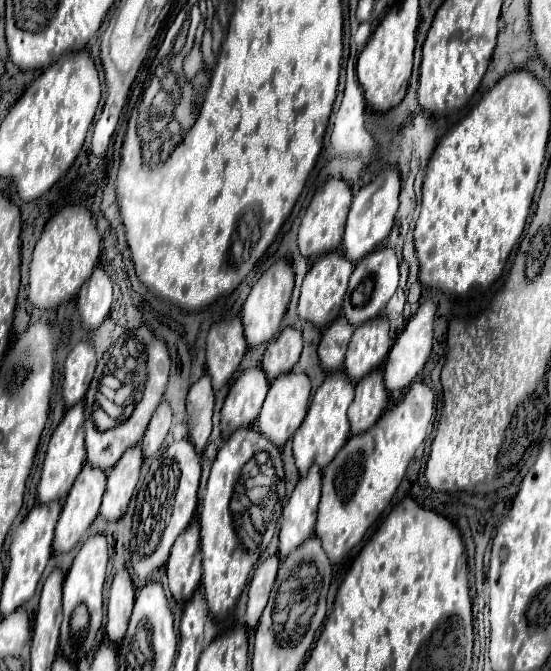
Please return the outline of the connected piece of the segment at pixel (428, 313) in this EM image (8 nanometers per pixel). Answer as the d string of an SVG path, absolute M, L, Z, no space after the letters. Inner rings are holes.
M426 301L420 305L420 309L416 311L416 315L408 321L406 329L402 331L402 335L396 339L388 361L384 365L384 381L386 381L386 389L390 393L402 391L406 389L412 379L420 373L420 369L426 365L430 353L432 353L432 323L434 323L434 315L436 315L436 303L434 301Z

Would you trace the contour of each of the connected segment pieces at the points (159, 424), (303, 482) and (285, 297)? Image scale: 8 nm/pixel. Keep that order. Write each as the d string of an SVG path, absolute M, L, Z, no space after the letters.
M162 401L162 405L158 405L146 433L144 433L144 439L142 439L142 453L144 457L150 457L154 453L160 451L166 435L168 435L168 429L170 429L170 423L172 423L172 411L170 411L170 405L166 401Z
M318 465L310 469L310 473L298 481L294 493L282 509L280 517L280 557L288 557L306 537L314 535L318 503L320 503L320 487L322 473Z
M282 259L276 261L272 267L268 267L268 271L252 287L248 299L242 307L244 335L246 335L246 341L250 347L258 347L262 343L268 343L280 331L280 323L282 323L282 317L288 309L292 289L294 289L294 271L292 271L290 263L286 263Z

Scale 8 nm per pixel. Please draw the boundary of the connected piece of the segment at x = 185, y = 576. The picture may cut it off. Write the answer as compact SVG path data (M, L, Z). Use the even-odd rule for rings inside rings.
M194 519L190 527L176 539L166 563L168 587L178 605L184 605L196 591L202 577L200 525Z

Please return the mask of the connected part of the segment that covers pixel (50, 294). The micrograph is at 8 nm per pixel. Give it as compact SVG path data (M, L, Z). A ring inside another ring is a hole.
M68 205L58 211L44 227L30 263L30 289L28 299L34 307L48 311L56 309L60 303L76 297L84 281L98 265L100 257L100 235L92 213L84 205Z

